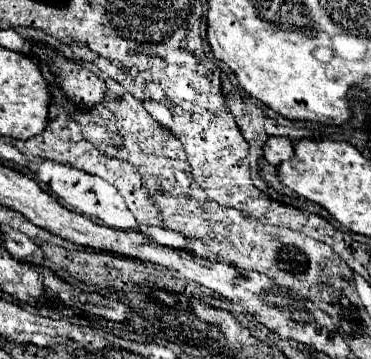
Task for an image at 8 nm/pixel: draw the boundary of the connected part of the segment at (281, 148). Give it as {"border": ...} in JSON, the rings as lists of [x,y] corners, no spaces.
{"border":[[[270,136],[268,142],[264,144],[264,160],[272,166],[280,166],[290,158],[294,158],[292,142],[282,136]]]}

